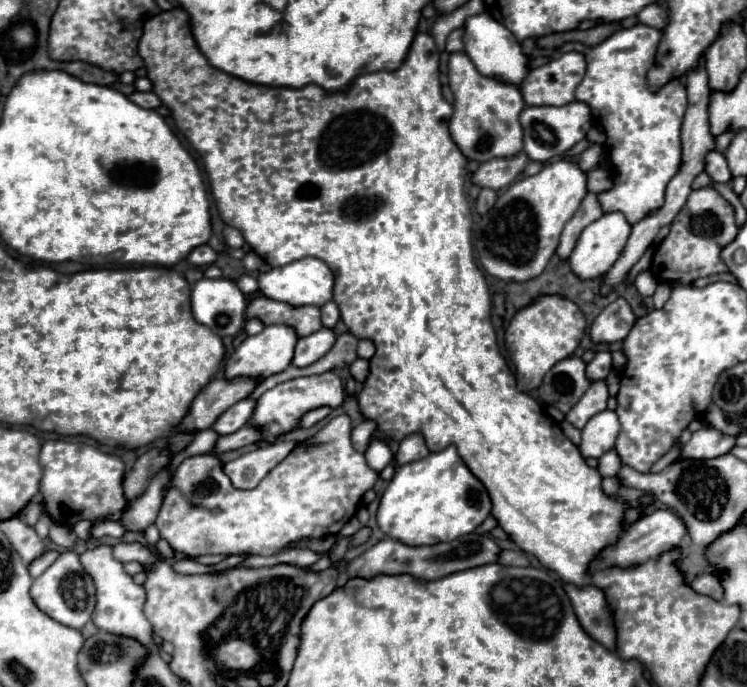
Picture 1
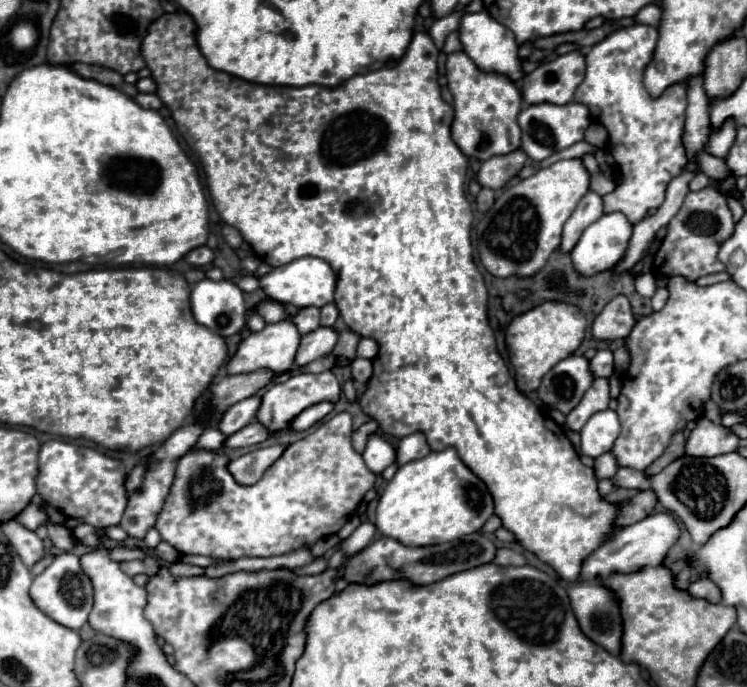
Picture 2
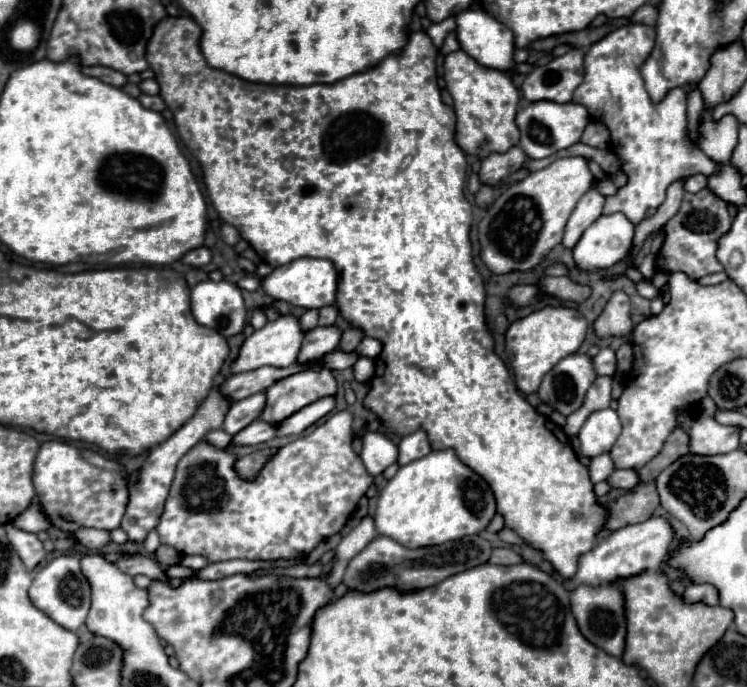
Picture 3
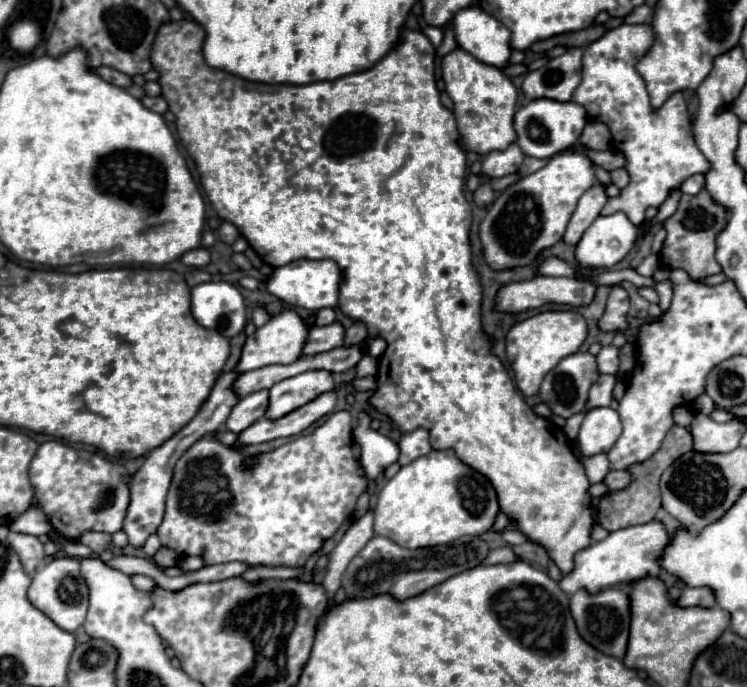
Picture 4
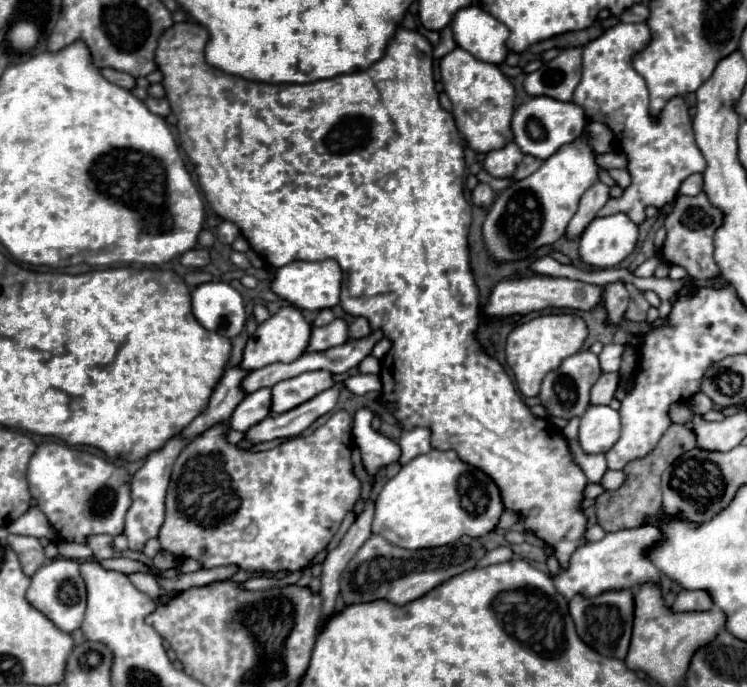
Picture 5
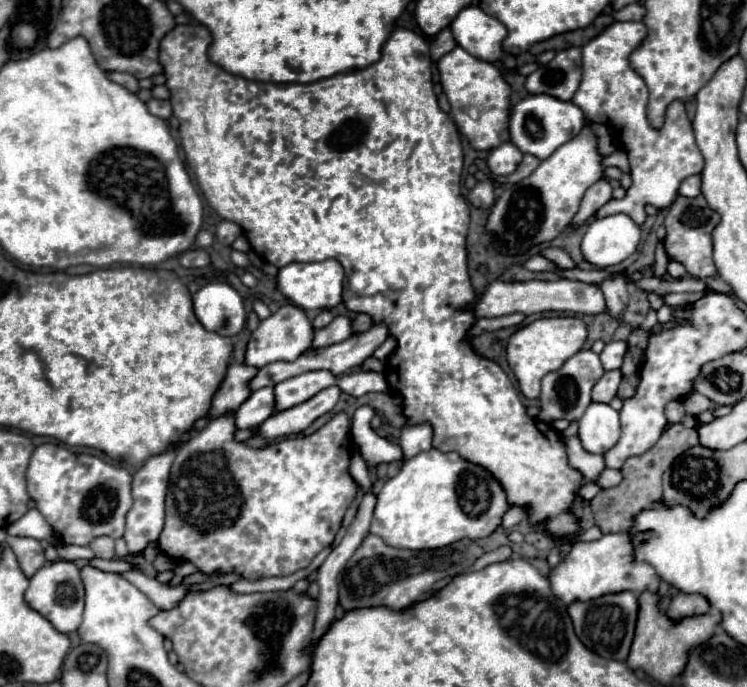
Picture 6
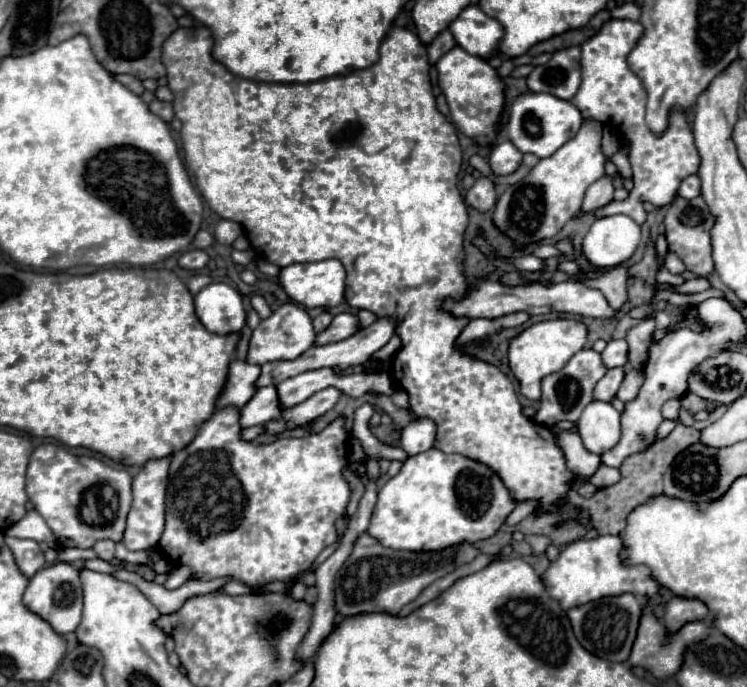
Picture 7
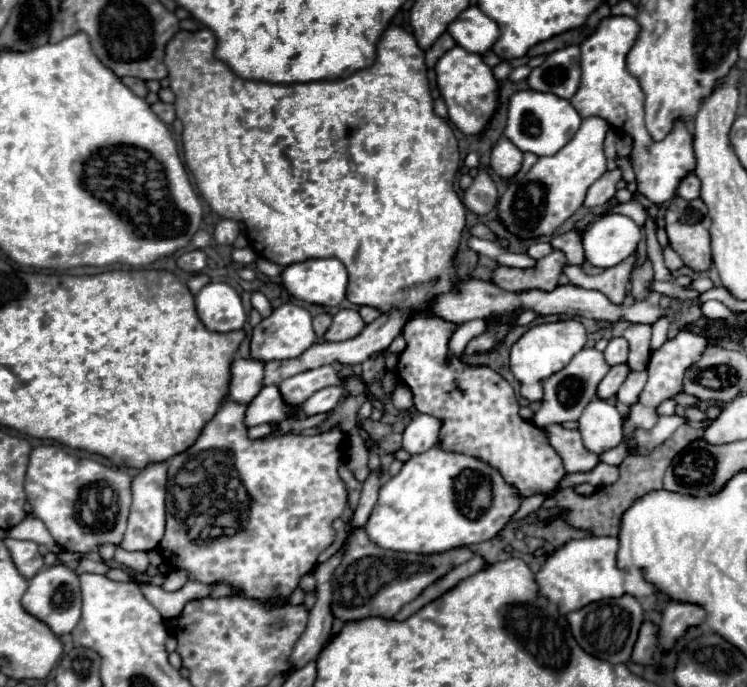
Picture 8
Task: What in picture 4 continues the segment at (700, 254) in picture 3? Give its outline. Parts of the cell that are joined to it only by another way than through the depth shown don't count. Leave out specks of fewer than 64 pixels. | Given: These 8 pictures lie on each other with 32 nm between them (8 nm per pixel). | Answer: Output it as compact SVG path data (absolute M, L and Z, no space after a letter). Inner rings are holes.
M700 190L694 196L684 194L676 214L664 222L666 240L660 250L660 264L668 270L682 268L690 274L692 280L702 280L710 274L722 272L722 266L716 262L714 252L716 252L716 236L726 228L726 224L728 224L726 208L714 202L706 190Z

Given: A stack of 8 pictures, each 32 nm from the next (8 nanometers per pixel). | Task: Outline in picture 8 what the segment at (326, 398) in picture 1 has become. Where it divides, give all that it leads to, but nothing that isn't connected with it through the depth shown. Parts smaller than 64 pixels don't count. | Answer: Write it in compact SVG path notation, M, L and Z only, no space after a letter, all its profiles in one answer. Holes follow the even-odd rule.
M330 364L330 366L320 366L314 370L306 370L302 374L296 374L292 378L286 378L278 388L282 394L282 400L288 406L298 406L306 402L314 392L334 386L334 376L340 376L340 366Z

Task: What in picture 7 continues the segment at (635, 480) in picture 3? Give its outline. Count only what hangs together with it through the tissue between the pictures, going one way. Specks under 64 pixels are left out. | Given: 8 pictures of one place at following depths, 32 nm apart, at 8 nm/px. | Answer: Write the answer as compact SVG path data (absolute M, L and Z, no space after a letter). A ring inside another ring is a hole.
M602 466L592 478L588 478L594 486L598 488L608 488L608 486L614 486L618 480L620 480L620 470L616 468L608 468L608 466Z

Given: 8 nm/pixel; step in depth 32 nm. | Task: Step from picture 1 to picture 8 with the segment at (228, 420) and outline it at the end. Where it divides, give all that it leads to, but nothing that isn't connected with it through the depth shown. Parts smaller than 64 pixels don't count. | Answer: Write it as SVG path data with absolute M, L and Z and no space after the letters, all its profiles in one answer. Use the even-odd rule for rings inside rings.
M264 386L258 396L246 406L244 424L258 426L268 422L280 422L288 416L288 412L292 412L292 408L282 402L278 386Z

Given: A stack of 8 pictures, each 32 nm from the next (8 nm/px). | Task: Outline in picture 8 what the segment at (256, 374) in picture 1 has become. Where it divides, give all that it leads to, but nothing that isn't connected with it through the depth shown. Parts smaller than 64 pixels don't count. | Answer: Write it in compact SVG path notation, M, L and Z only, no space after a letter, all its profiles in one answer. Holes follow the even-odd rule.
M286 302L254 328L254 334L252 334L252 340L250 340L250 358L258 360L258 362L290 360L290 358L298 358L314 342L316 342L316 334L312 330L310 312L302 306L298 306L298 304Z

